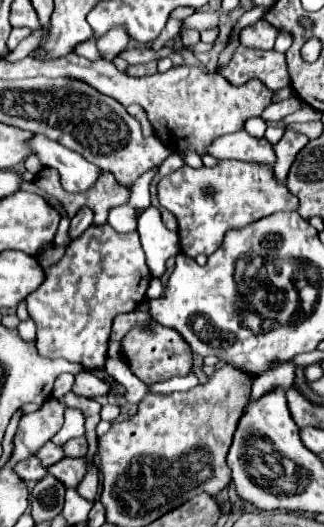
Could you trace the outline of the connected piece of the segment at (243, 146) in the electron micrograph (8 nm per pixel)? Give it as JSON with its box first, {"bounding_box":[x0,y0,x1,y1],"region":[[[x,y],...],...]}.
{"bounding_box":[210,131,276,165],"region":[[[238,131],[234,135],[222,135],[222,139],[214,141],[214,147],[210,147],[210,155],[217,159],[238,159],[246,163],[258,163],[258,165],[272,165],[276,163],[276,155],[273,145],[266,139],[250,137],[246,131]]]}

